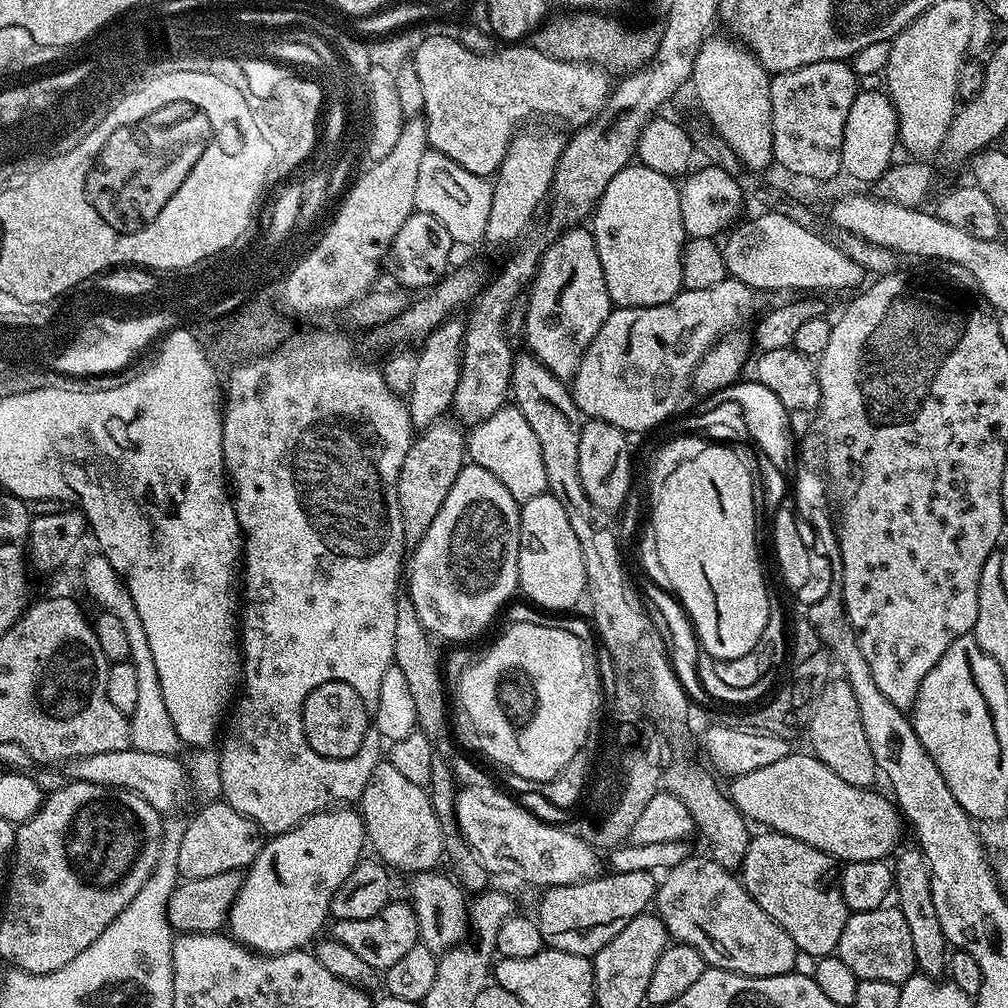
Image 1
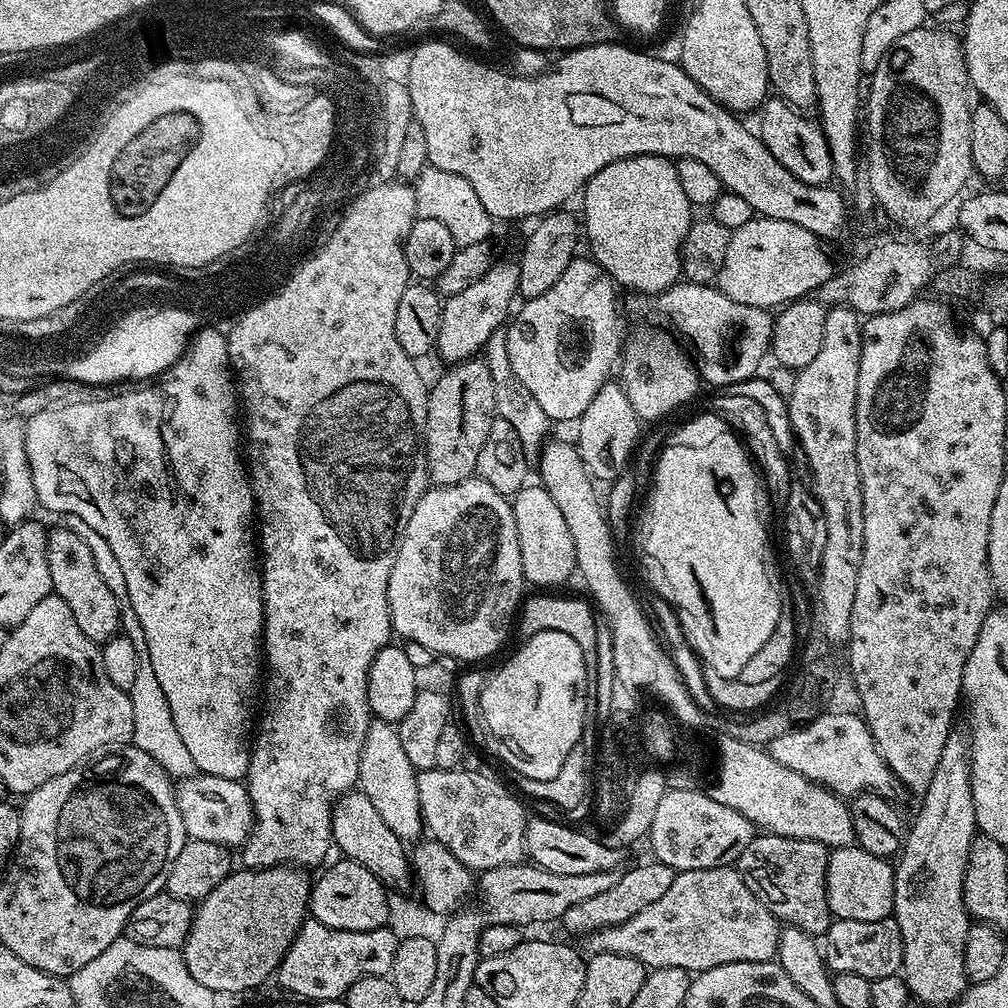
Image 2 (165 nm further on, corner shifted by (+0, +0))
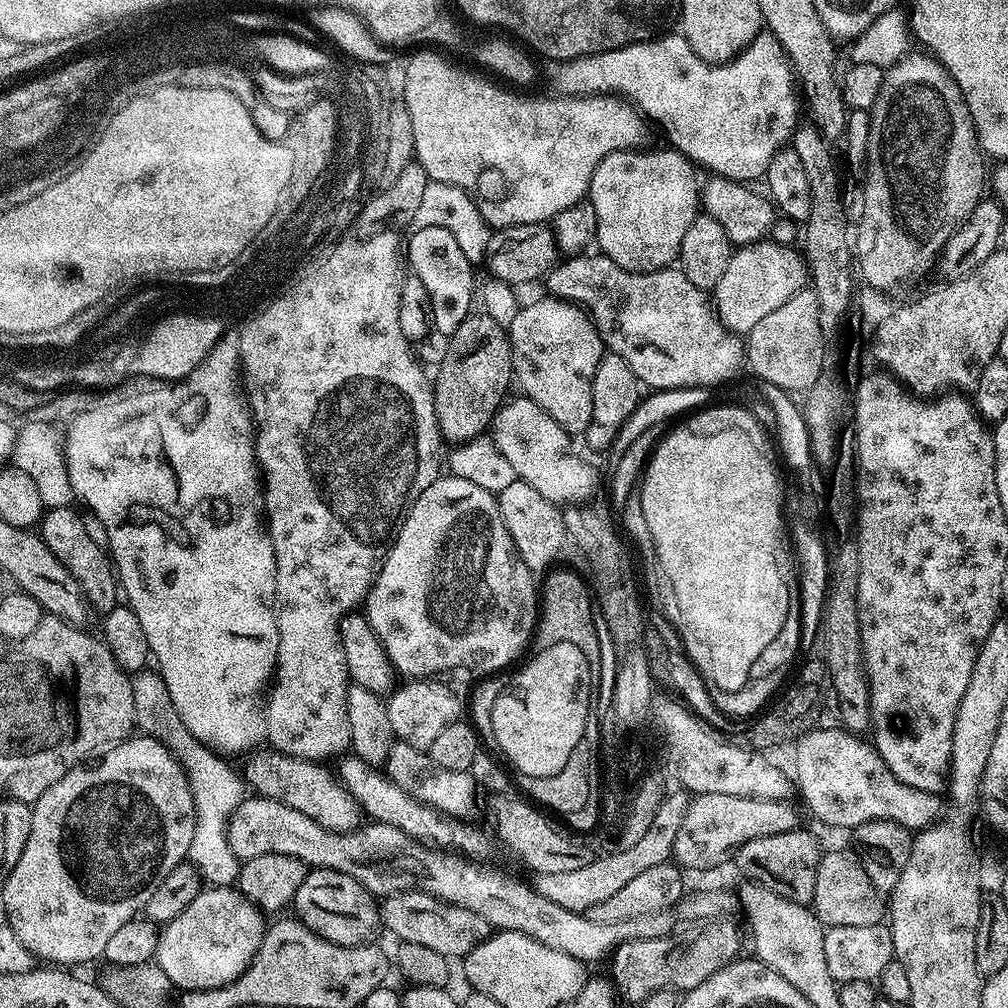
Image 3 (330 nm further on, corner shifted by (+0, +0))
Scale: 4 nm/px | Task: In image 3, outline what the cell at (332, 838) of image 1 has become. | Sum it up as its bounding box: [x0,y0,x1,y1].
[154,886,265,992]

